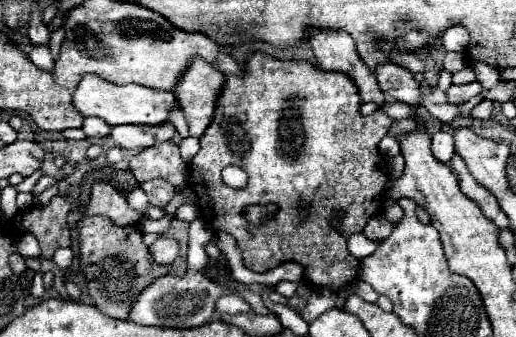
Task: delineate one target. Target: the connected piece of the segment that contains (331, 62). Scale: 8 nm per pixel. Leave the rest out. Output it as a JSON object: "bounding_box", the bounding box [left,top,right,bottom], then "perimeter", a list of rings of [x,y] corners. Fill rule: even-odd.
{"bounding_box":[307,28,385,106],"perimeter":[[[309,28],[307,32],[309,32],[309,44],[311,44],[311,48],[313,48],[313,52],[319,60],[321,70],[343,70],[343,72],[347,72],[351,78],[355,78],[355,84],[359,88],[359,94],[361,94],[363,102],[375,102],[377,106],[385,104],[383,92],[379,90],[373,72],[365,66],[365,62],[357,54],[355,40],[351,38],[351,34],[347,34],[343,30],[317,30],[317,28]]]}

